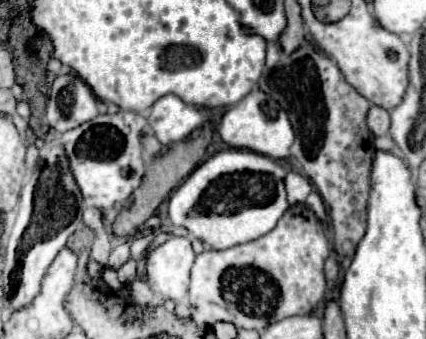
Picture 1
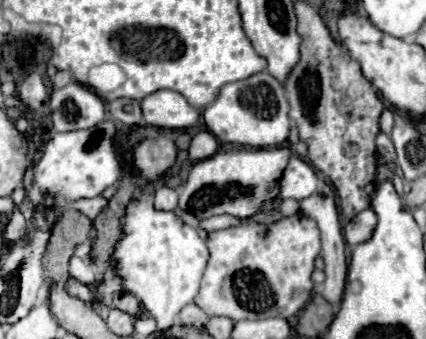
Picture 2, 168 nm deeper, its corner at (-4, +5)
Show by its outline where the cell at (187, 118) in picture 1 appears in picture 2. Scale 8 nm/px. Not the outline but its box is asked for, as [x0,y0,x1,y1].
[140,89,200,129]

